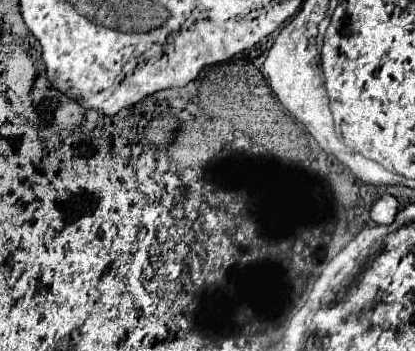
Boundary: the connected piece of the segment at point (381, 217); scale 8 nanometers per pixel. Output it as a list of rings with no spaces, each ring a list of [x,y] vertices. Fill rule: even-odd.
[[[383,195],[373,207],[371,207],[371,219],[379,225],[393,223],[397,215],[397,199],[393,195]]]

